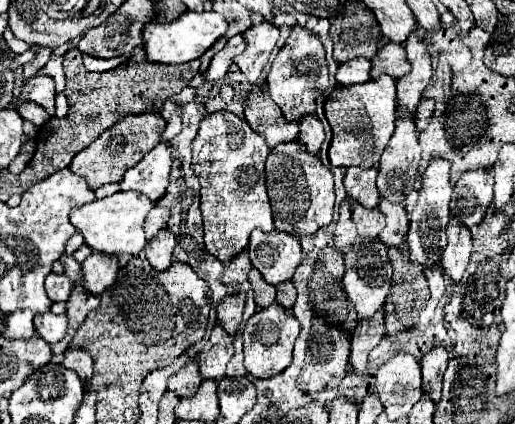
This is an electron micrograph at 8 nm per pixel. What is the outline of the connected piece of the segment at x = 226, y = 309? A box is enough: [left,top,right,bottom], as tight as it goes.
[217,293,245,335]

